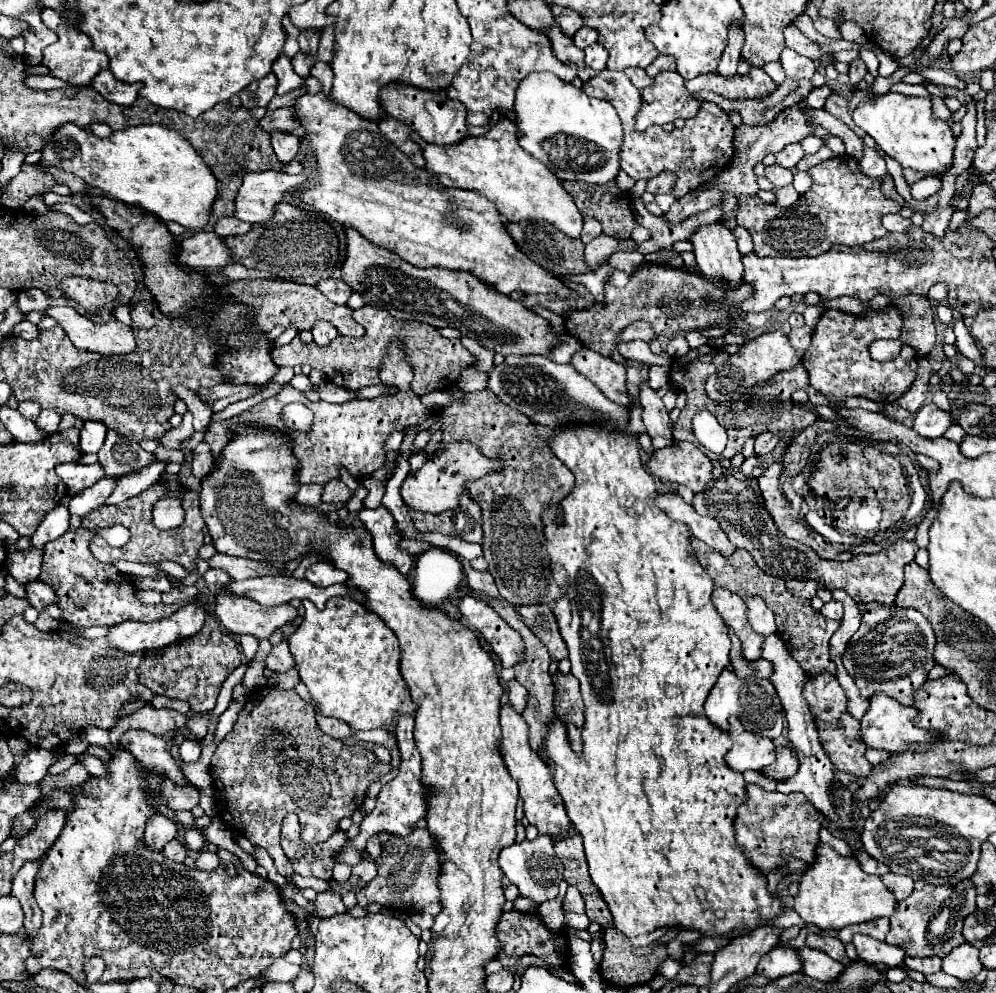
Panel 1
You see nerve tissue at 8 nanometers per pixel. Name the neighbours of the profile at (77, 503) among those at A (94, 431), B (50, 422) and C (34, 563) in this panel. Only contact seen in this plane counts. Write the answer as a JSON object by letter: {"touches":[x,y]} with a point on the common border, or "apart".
{"A":"apart","B":"apart","C":"apart"}

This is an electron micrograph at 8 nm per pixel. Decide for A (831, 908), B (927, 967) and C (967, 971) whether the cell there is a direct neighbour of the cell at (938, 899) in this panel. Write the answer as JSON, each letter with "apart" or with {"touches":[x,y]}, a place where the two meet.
{"A":{"touches":[894,911]},"B":{"touches":[924,956]},"C":{"touches":[953,949]}}

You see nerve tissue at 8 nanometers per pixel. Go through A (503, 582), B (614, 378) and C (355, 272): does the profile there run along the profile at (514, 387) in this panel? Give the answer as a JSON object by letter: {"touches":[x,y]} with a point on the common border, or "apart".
{"A":{"touches":[510,405]},"B":{"touches":[597,387]},"C":{"touches":[525,355]}}

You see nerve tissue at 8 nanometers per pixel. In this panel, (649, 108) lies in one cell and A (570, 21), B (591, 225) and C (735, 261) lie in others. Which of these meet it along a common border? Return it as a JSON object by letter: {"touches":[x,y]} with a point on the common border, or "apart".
{"A":"apart","B":"apart","C":"apart"}

